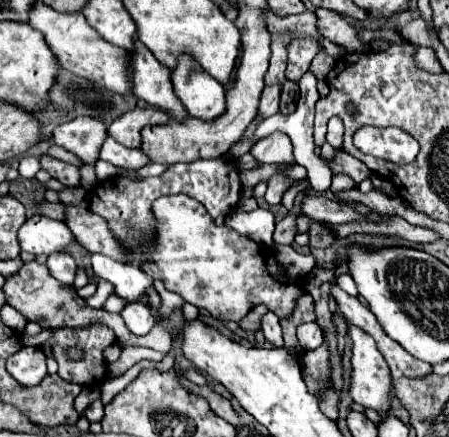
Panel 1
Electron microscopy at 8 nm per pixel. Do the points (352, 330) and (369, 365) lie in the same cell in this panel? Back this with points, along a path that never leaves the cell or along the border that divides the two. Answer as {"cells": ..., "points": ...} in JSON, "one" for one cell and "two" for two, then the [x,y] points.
{"cells":"one","points":[[369,359]]}

